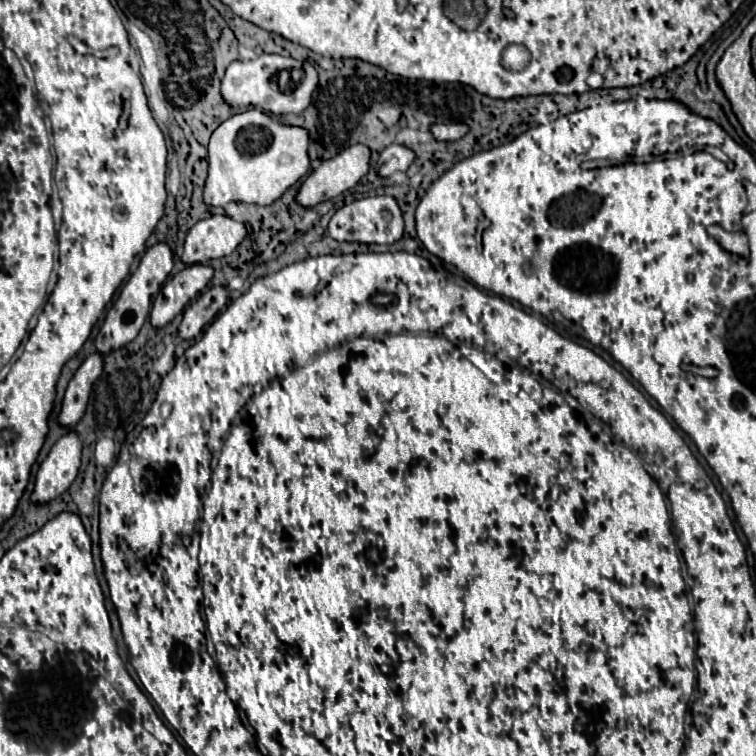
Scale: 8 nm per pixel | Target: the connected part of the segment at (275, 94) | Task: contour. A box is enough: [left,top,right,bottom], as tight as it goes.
[222,55,318,115]

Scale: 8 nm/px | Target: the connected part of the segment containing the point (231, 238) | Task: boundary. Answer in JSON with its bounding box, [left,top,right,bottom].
[182,215,252,265]

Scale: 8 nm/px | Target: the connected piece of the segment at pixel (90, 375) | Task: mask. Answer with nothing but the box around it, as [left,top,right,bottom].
[58,353,104,427]

